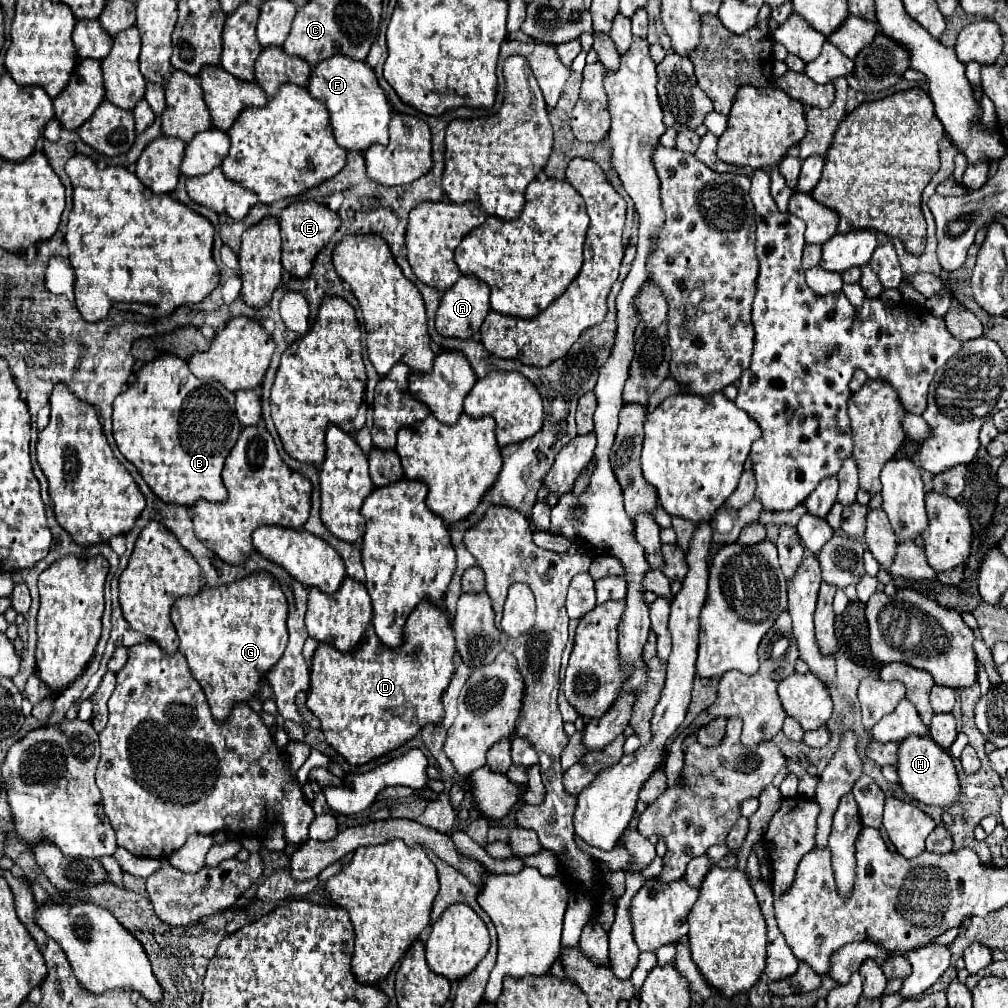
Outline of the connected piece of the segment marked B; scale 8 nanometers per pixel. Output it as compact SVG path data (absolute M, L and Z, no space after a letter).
M168 352L160 354L146 362L140 372L136 372L136 380L116 396L112 420L114 440L120 452L138 468L158 498L184 506L192 506L200 498L210 502L224 502L228 498L220 474L226 454L230 454L242 426L234 412L234 392L226 390L218 380L200 380L190 372L186 360Z

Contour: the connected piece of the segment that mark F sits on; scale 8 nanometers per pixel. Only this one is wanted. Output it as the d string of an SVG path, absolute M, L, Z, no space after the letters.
M334 54L312 68L312 76L306 88L316 100L326 104L336 142L342 148L364 152L372 144L388 142L390 104L376 80L374 70L364 60L354 60L342 54Z

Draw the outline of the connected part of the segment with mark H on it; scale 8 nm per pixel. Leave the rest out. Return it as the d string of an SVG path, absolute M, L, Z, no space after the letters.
M910 736L900 742L898 776L904 792L922 804L950 808L952 804L960 802L960 780L954 768L954 760L930 736Z

